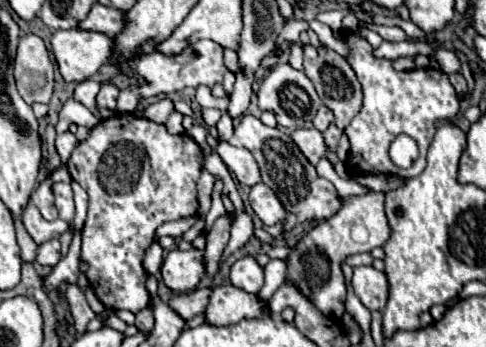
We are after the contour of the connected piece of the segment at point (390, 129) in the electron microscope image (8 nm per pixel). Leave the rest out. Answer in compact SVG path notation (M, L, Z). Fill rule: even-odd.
M346 32L344 42L350 50L346 62L356 72L364 90L362 110L348 124L348 132L344 128L344 134L350 140L350 156L346 162L348 174L398 174L404 178L418 176L426 168L426 150L434 138L436 122L444 118L454 118L454 108L458 108L458 96L454 94L454 86L450 84L448 74L438 68L396 72L392 60L376 58L374 48L362 36ZM398 134L412 136L420 148L420 158L408 170L398 168L388 156L390 142Z

